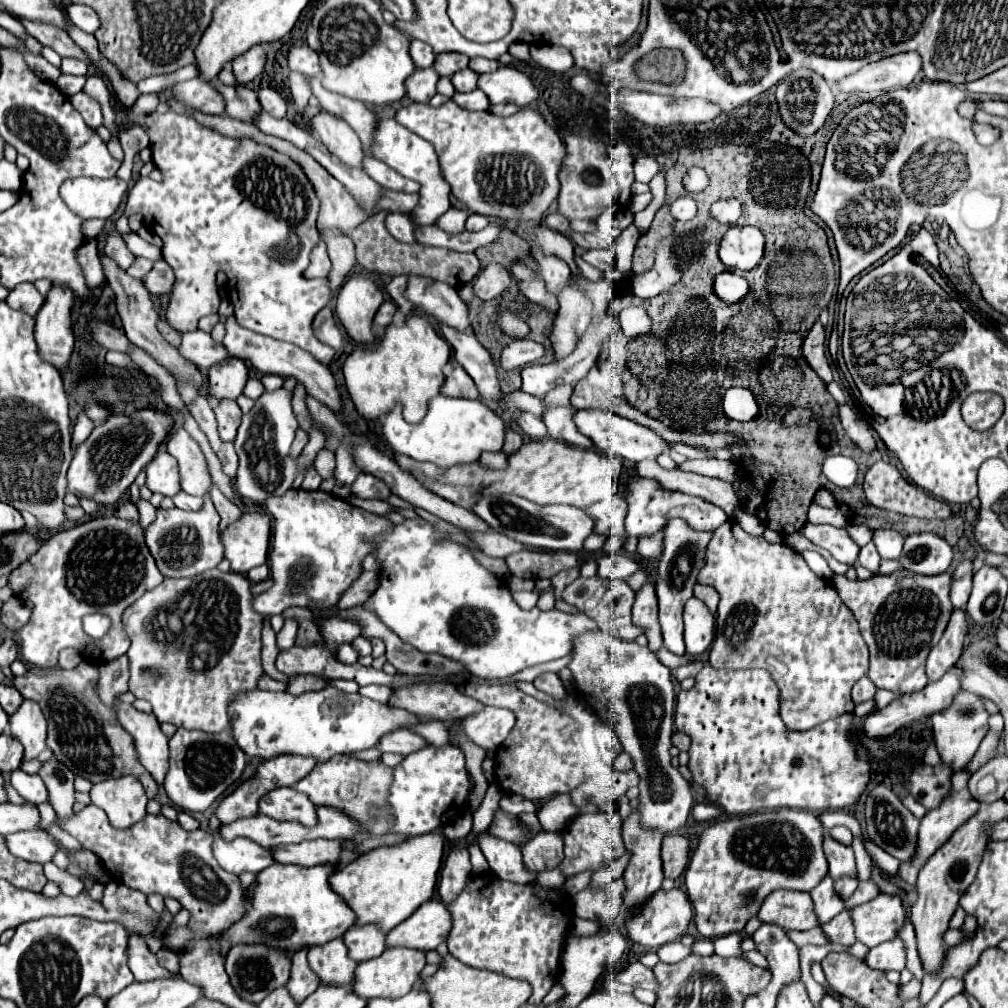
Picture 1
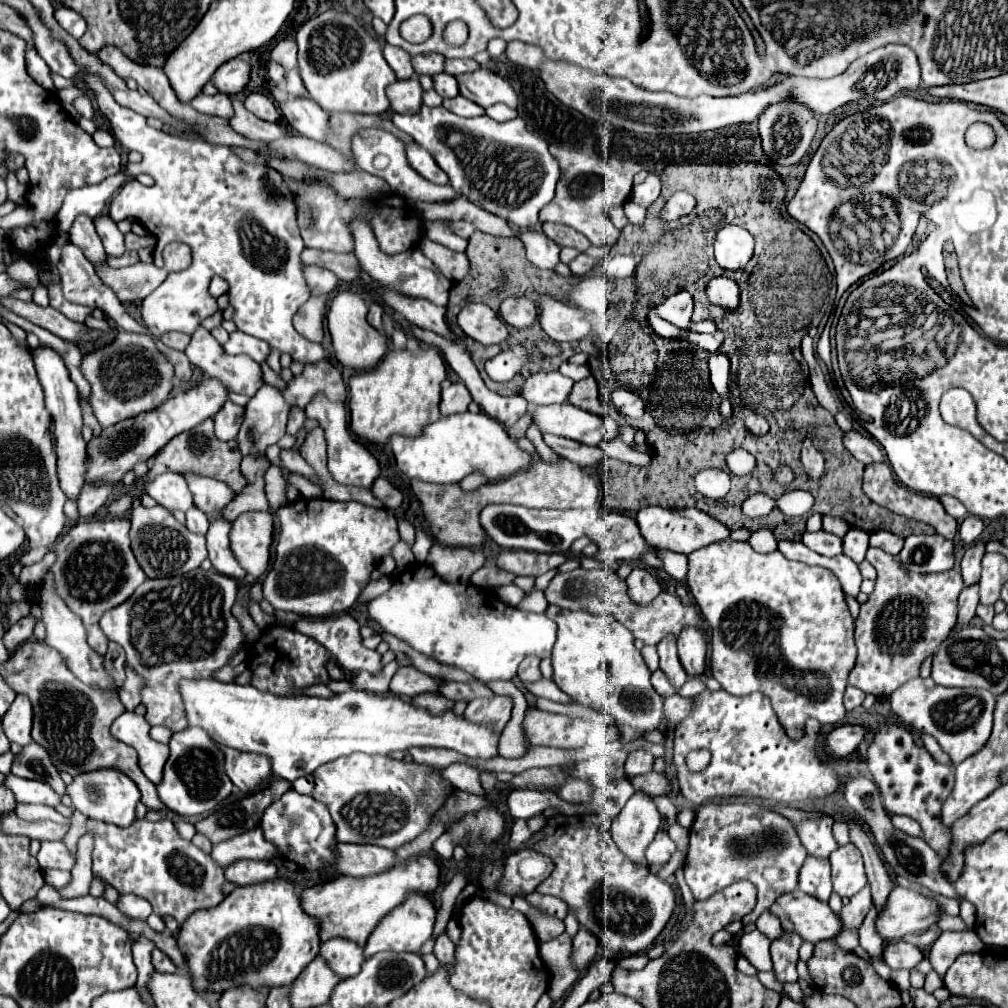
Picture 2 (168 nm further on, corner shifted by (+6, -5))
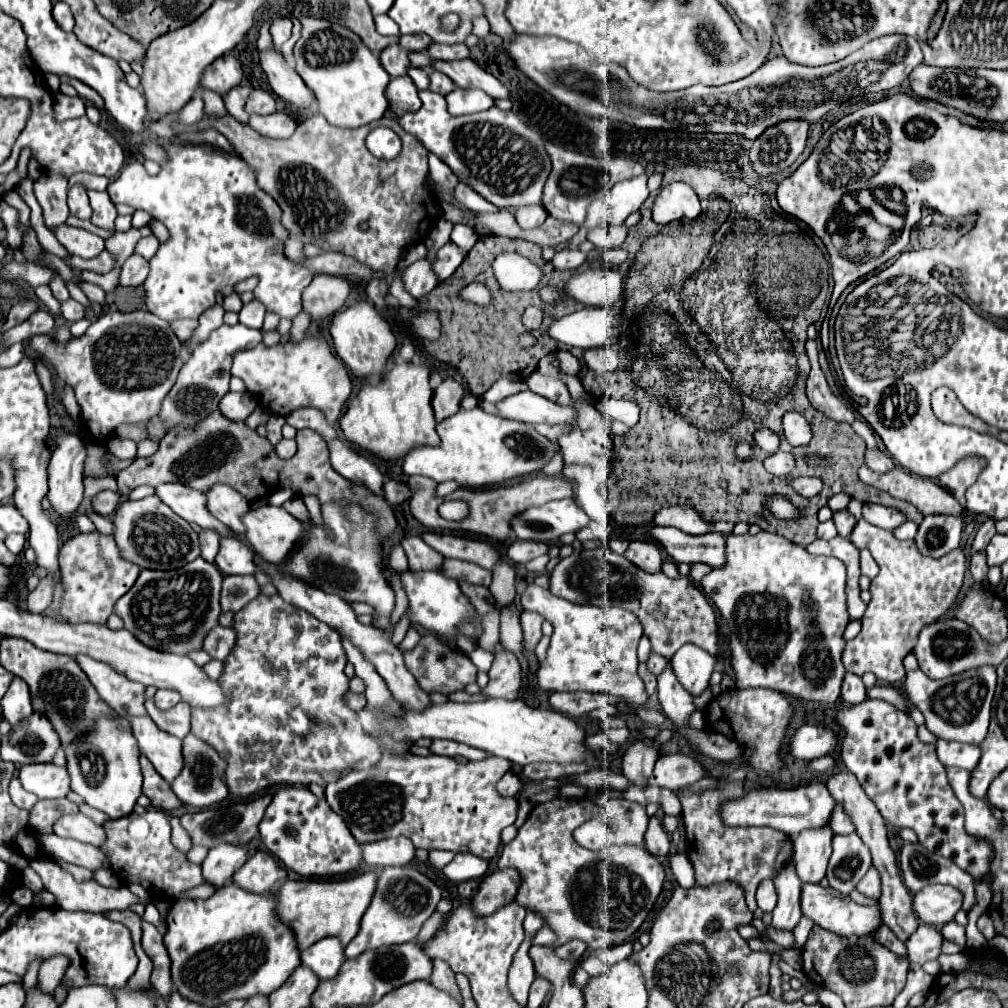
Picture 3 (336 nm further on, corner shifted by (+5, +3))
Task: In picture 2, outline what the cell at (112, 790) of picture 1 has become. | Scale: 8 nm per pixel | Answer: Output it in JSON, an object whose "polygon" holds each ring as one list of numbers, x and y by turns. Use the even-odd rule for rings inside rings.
{"polygon":[[115,768,91,770,91,774,79,774,65,790,71,796,75,810,85,814,87,818,101,820,105,824,115,824,115,826,129,826,135,820,135,806,141,800,141,792,137,784,127,774]]}

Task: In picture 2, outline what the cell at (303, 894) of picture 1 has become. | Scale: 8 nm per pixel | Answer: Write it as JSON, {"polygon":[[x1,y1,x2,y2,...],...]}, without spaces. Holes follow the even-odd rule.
{"polygon":[[277,878,255,886,237,886,213,910,199,910,183,922,177,946,185,956,191,984,199,994,223,994,235,986,289,986,319,954,319,924,303,914,293,882]]}

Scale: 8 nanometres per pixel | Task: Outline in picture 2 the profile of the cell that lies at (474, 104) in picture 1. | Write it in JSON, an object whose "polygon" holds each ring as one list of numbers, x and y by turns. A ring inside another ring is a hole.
{"polygon":[[455,96,455,98,451,98,451,100,447,98,447,100,443,100,443,106,445,106,449,112,453,112,453,114,457,114,457,116,463,116,463,118,475,118,475,116,483,116,483,114,485,114,485,108,481,108,479,104,467,100,467,98,463,98,463,96]]}

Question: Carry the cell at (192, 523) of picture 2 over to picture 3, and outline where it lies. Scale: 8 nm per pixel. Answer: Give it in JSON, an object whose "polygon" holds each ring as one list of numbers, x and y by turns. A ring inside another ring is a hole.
{"polygon":[[202,528,200,530,200,550,202,550,202,558,206,562,214,562,214,556,218,554,218,546,220,546,220,536,216,530,212,528]]}

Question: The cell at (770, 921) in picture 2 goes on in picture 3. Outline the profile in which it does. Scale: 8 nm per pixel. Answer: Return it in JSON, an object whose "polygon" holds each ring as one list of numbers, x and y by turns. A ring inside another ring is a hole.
{"polygon":[[762,880,756,892,756,900,758,900,758,908,764,914,770,914,776,906,776,890,774,890,774,882,772,880]]}

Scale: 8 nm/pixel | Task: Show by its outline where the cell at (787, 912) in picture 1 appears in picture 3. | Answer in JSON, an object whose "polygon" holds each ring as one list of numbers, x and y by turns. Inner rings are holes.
{"polygon":[[804,884,802,886,800,908,802,908,804,918,808,918,814,924,822,926,824,930,830,930,840,936,852,936,852,934,866,936,866,934,872,934,872,930,876,930,880,926,880,920,878,920,880,908,878,906,860,906,850,896,844,896,838,890,824,888,820,884]]}

